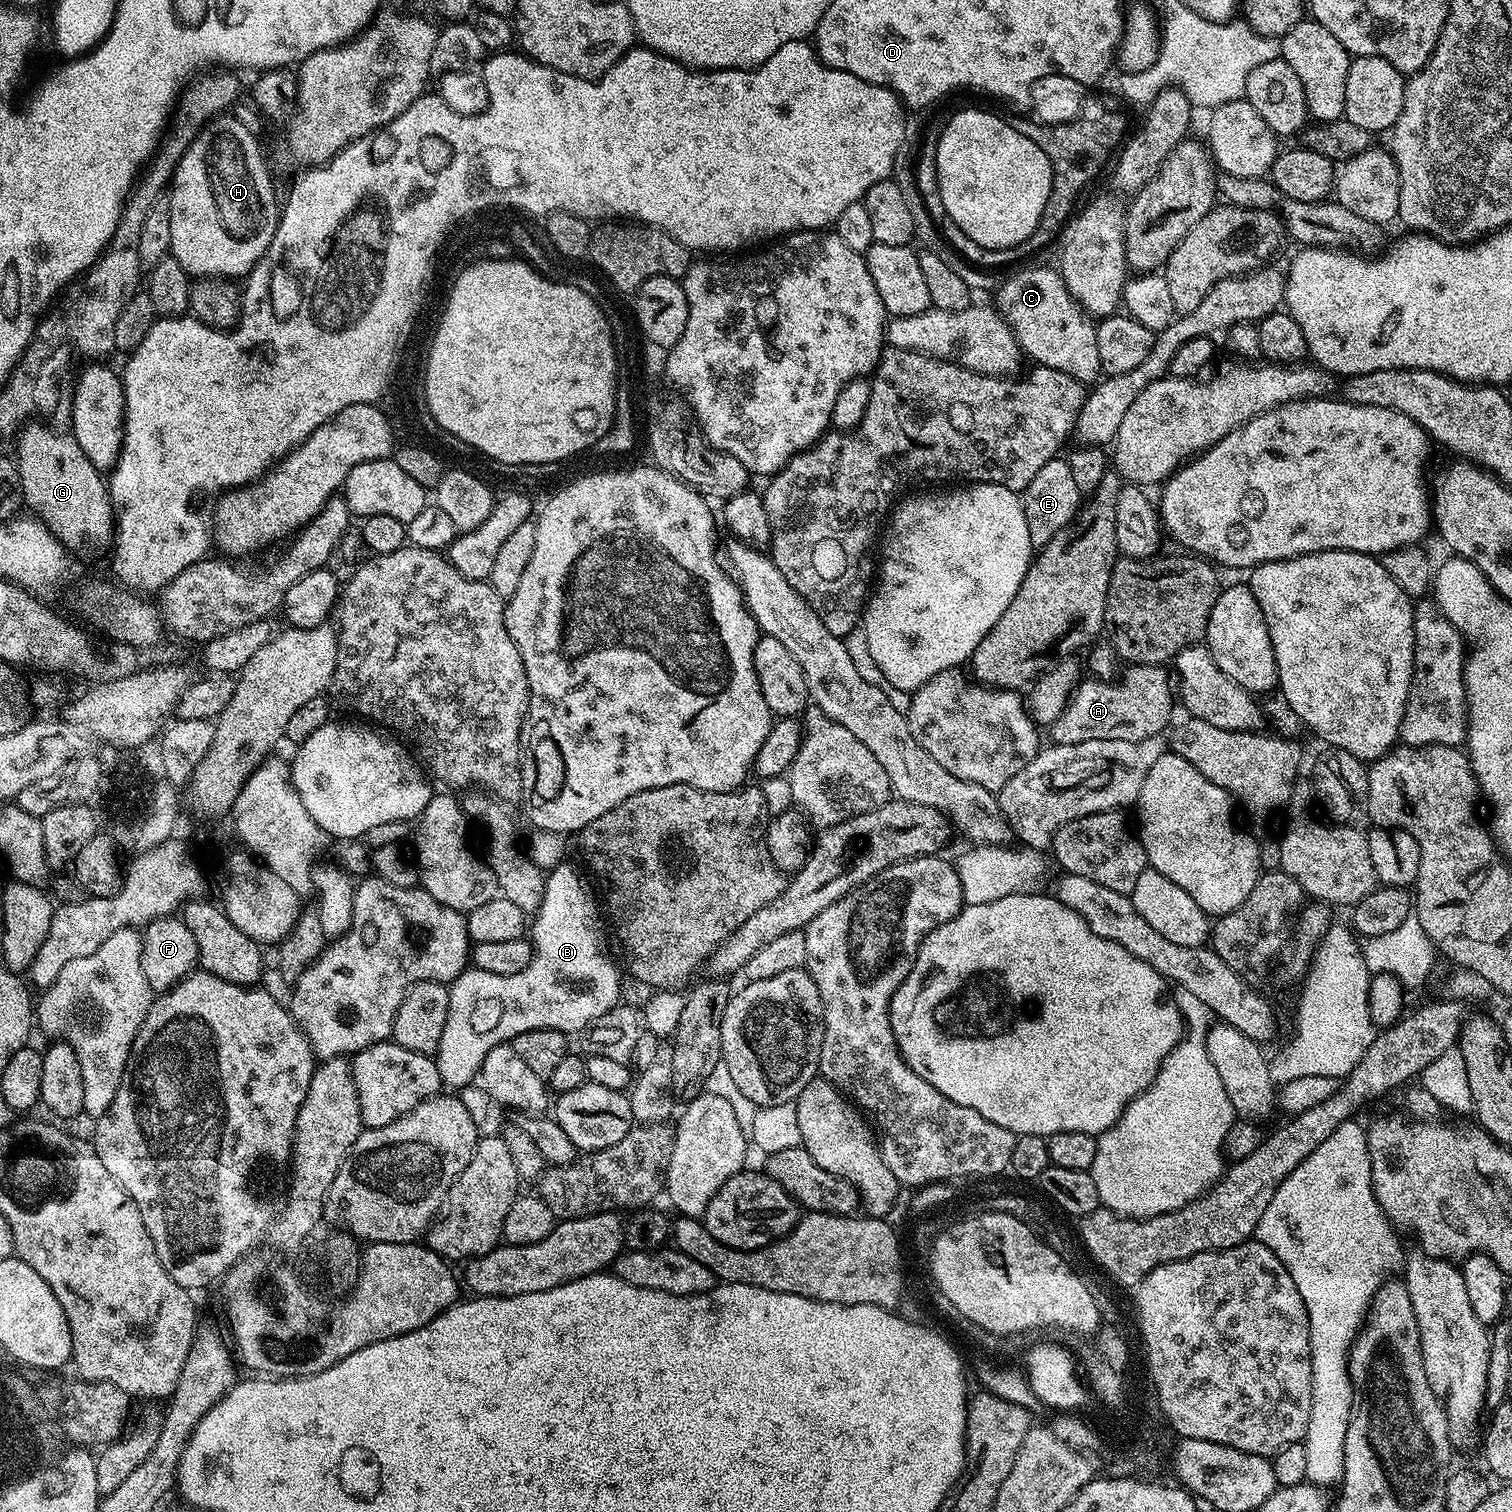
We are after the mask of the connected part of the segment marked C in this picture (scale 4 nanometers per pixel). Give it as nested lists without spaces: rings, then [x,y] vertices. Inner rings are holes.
[[[1024,268],[1016,272],[996,292],[994,307],[1003,315],[1004,321],[1010,326],[1014,338],[1020,343],[1020,351],[1037,365],[1050,370],[1062,370],[1062,374],[1070,374],[1078,383],[1088,386],[1101,379],[1100,359],[1098,358],[1098,338],[1096,324],[1080,307],[1080,303],[1070,294],[1066,282],[1060,277],[1059,271],[1052,268]]]

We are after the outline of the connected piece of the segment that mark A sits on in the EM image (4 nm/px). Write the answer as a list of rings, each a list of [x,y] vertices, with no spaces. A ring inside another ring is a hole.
[[[1134,664],[1125,669],[1124,677],[1117,684],[1108,684],[1112,682],[1104,678],[1088,678],[1077,687],[1066,710],[1050,725],[1052,744],[1077,744],[1091,740],[1140,744],[1167,726],[1172,716],[1172,696],[1174,700],[1174,684],[1169,669],[1158,664]]]

